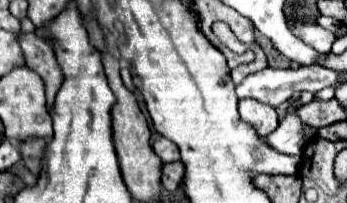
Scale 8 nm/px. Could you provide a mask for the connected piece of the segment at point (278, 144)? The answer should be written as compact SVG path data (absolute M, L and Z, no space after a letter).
M302 92L300 98L290 104L286 118L280 122L280 126L276 128L276 132L270 134L270 136L266 136L266 144L272 150L286 152L286 154L300 154L302 152L302 148L306 146L306 140L302 136L302 122L298 120L298 116L294 116L294 110L300 104L306 104L306 102L312 102L312 100L314 100L314 94Z

